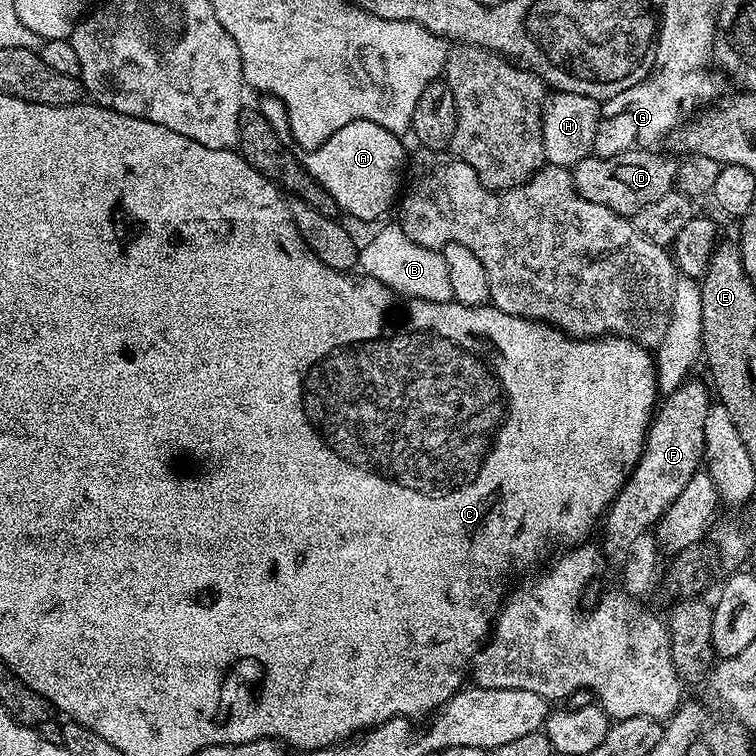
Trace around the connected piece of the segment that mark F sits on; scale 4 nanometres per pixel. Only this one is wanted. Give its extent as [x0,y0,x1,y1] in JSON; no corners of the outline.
[602,379,714,562]

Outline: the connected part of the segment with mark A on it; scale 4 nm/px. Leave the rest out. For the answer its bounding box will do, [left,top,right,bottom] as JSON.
[302,119,406,222]

